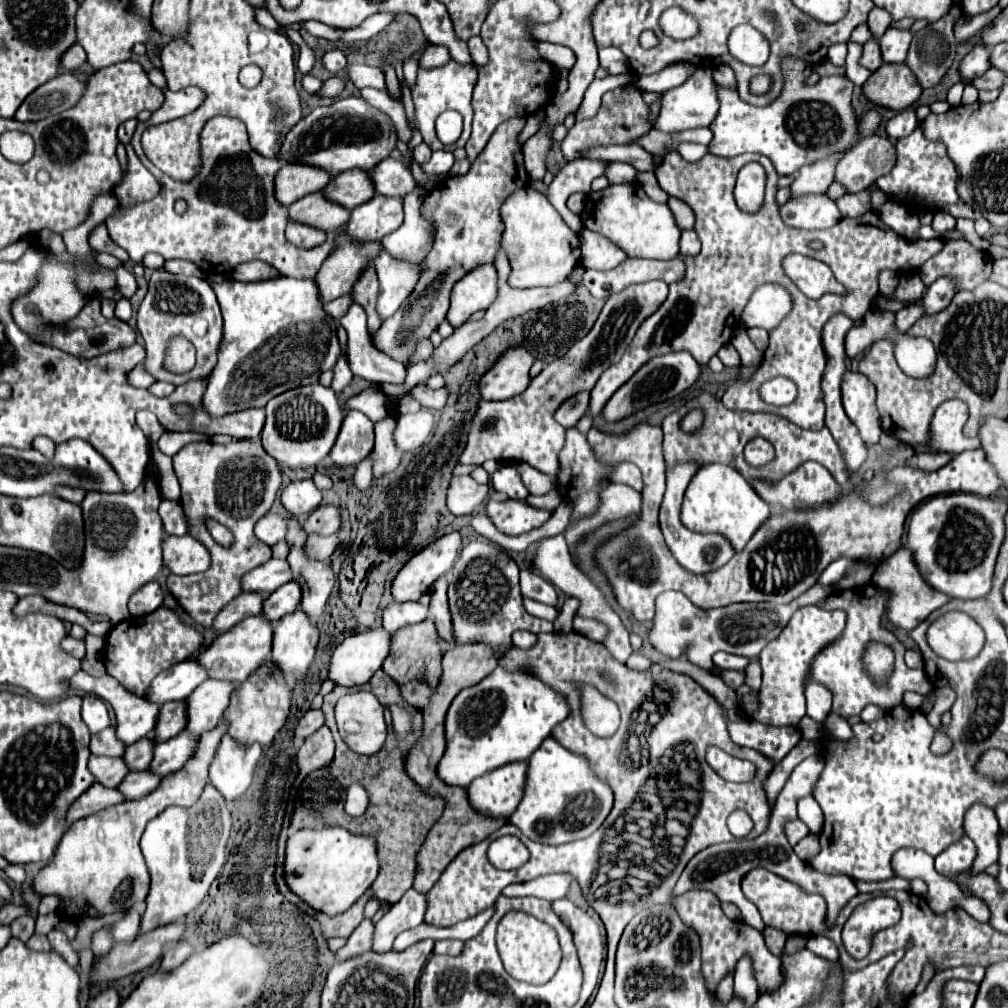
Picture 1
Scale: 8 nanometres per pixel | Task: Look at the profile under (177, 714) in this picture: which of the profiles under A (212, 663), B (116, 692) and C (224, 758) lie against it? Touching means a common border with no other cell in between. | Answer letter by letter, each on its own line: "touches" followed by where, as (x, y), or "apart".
A: apart
B: touches (156, 720)
C: apart

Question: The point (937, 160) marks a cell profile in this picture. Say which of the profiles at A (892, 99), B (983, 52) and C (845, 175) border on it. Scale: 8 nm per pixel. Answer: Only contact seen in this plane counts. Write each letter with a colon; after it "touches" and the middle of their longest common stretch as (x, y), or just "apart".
A: apart
B: apart
C: touches (892, 166)

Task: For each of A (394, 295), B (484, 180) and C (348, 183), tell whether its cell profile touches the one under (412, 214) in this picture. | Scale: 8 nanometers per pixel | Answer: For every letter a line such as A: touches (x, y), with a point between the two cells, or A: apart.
A: touches (400, 258)
B: touches (432, 221)
C: apart

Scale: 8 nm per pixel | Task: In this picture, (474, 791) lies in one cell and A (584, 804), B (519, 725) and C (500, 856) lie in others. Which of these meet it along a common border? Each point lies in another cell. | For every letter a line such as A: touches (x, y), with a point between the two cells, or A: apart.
A: touches (523, 791)
B: touches (495, 769)
C: apart

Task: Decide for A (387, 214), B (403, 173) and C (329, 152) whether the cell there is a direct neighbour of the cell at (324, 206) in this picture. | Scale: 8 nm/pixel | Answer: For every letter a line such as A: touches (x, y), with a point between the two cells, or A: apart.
A: touches (348, 220)
B: apart
C: apart

